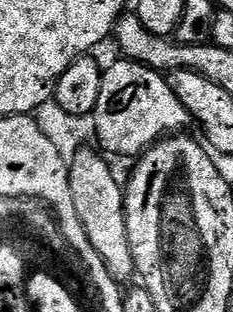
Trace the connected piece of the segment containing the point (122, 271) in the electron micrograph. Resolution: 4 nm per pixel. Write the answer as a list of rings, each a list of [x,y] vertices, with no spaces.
[[[83,149],[78,151],[70,165],[70,184],[72,185],[72,198],[76,201],[76,213],[80,213],[80,221],[84,221],[84,229],[88,233],[88,241],[92,241],[92,247],[104,261],[104,265],[116,282],[123,285],[129,284],[131,278],[135,278],[134,257],[132,245],[128,241],[128,229],[126,228],[126,197],[123,184],[118,183],[114,171],[109,167],[107,156],[94,149]]]

